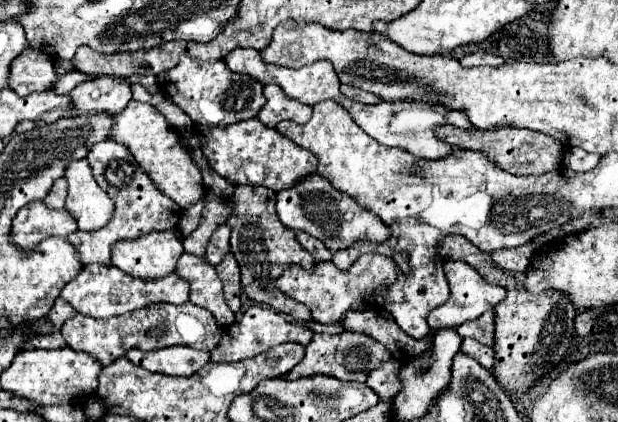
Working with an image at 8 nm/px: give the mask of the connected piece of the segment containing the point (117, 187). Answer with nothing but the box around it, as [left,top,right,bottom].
[69,140,181,264]

